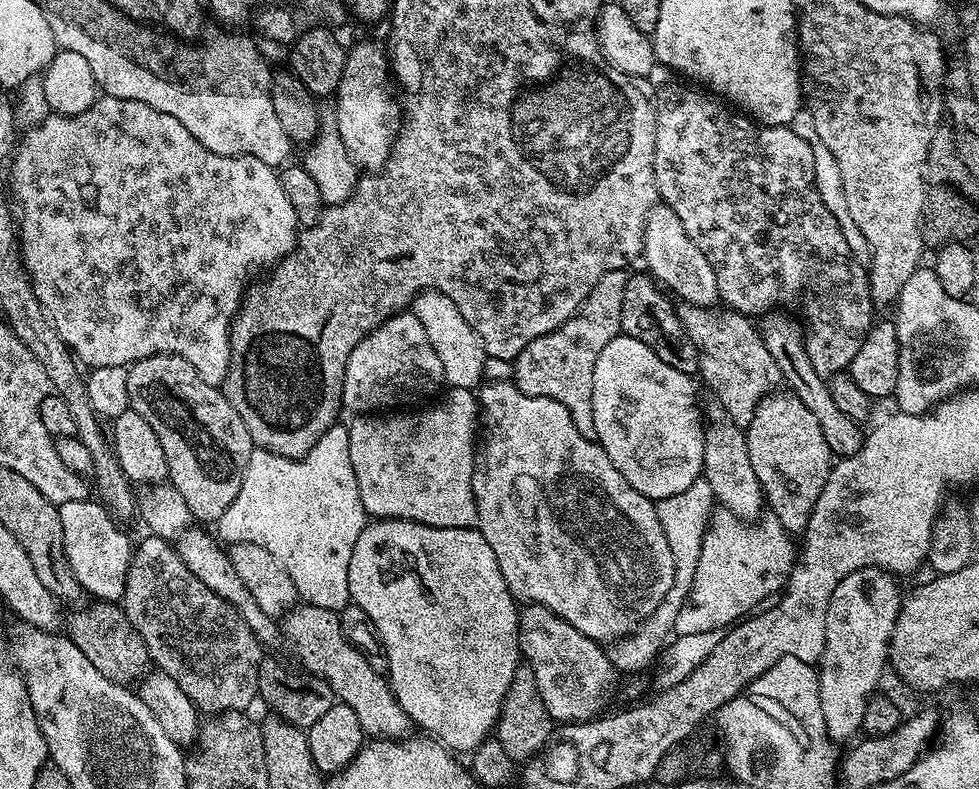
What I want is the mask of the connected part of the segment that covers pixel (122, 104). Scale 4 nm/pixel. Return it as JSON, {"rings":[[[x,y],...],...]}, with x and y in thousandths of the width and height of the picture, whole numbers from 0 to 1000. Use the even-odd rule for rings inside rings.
{"rings":[[[103,120],[90,139],[79,147],[52,144],[41,157],[28,163],[16,183],[16,193],[10,204],[12,213],[12,248],[18,265],[18,313],[25,341],[33,357],[33,366],[43,383],[43,393],[51,403],[55,418],[67,433],[75,451],[87,468],[102,465],[127,465],[154,451],[185,451],[202,469],[206,484],[228,488],[235,454],[235,418],[237,404],[249,379],[249,366],[255,359],[260,340],[283,335],[289,324],[295,324],[302,314],[304,285],[300,276],[300,261],[288,242],[285,217],[258,198],[228,198],[210,190],[182,150],[149,134],[149,129],[137,129],[129,124]]]}

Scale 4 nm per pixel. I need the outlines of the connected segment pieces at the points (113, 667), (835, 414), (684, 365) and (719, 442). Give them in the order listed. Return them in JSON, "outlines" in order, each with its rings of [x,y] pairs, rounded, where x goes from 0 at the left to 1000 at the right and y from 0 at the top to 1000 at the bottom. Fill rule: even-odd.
{"outlines":[[[[94,763],[91,771],[82,768],[77,772],[74,782],[68,782],[67,805],[76,812],[80,824],[92,834],[93,842],[104,853],[112,864],[135,869],[141,859],[146,858],[152,850],[153,838],[151,825],[137,793],[129,783],[126,769],[114,763]]],[[[785,399],[779,407],[781,411],[778,411],[778,425],[782,433],[782,444],[787,444],[787,454],[791,454],[791,459],[795,459],[795,469],[800,485],[812,502],[819,504],[819,515],[823,515],[823,520],[827,520],[827,525],[831,525],[836,541],[844,555],[844,565],[848,565],[851,579],[871,578],[883,564],[885,548],[884,544],[878,544],[882,542],[879,534],[868,530],[868,525],[863,525],[852,511],[852,504],[848,504],[846,482],[838,477],[836,469],[831,469],[831,459],[827,459],[827,449],[821,437],[823,421],[818,407],[816,404],[808,406],[805,401],[788,401]]],[[[642,349],[635,373],[634,422],[644,428],[652,428],[652,433],[660,433],[680,464],[688,464],[697,474],[710,478],[715,469],[715,455],[709,433],[701,423],[695,407],[695,397],[687,376],[665,349]]],[[[727,535],[722,539],[719,549],[717,606],[725,611],[730,638],[753,654],[755,659],[771,660],[781,648],[780,622],[776,620],[774,601],[770,601],[766,575],[762,572],[761,544],[753,542],[747,535]]]]}

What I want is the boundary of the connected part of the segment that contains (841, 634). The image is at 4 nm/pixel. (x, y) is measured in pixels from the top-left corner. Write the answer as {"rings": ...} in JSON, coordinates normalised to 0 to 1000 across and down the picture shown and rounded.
{"rings":[[[882,720],[872,722],[872,728],[864,728],[852,743],[852,753],[848,753],[848,768],[844,768],[844,824],[836,843],[838,858],[838,894],[840,910],[846,926],[846,934],[851,940],[869,939],[873,928],[880,924],[880,905],[885,905],[885,892],[896,876],[899,856],[909,837],[909,817],[911,800],[919,777],[921,750],[920,736],[914,729],[900,720]]]}

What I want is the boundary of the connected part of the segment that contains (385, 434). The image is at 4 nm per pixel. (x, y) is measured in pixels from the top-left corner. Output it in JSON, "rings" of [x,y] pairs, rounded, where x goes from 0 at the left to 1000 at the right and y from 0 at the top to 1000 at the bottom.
{"rings":[[[458,492],[455,502],[442,517],[425,520],[404,520],[399,525],[364,525],[354,534],[358,550],[358,591],[362,593],[362,606],[366,611],[366,626],[370,631],[370,641],[377,655],[385,659],[422,659],[435,667],[448,669],[486,669],[486,632],[482,620],[482,607],[486,594],[486,574],[488,572],[488,502],[480,492]]]}

